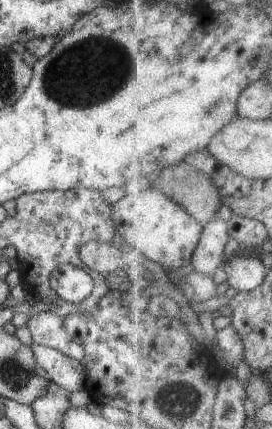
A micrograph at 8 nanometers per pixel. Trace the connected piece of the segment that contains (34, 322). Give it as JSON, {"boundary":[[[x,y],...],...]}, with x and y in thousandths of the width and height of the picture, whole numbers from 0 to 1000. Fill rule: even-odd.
{"boundary":[[[184,720],[107,739],[99,760],[114,774],[118,804],[188,809],[272,837],[305,830],[305,809],[265,793],[232,744]]]}

